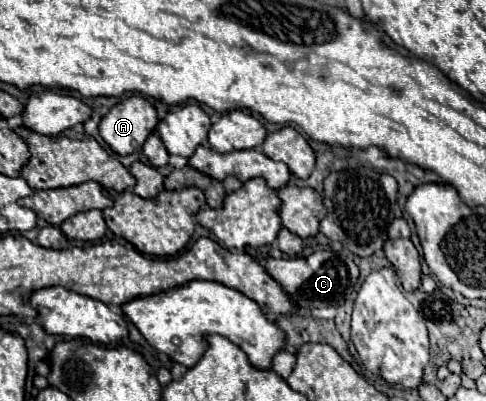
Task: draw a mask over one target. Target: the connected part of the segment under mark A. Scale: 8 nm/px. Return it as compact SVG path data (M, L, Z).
M130 95L116 103L100 121L98 131L106 145L118 155L130 155L158 125L156 109L140 95Z

